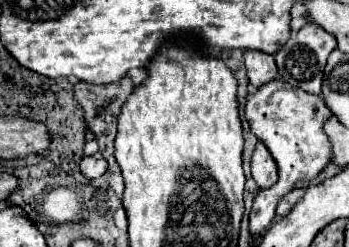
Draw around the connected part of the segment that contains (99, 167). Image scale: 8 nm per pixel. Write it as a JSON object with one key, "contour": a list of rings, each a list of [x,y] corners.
{"contour":[[[101,155],[83,157],[81,163],[79,163],[79,167],[81,167],[81,173],[83,173],[85,177],[97,179],[97,177],[101,177],[101,175],[107,173],[107,159],[101,157]]]}

